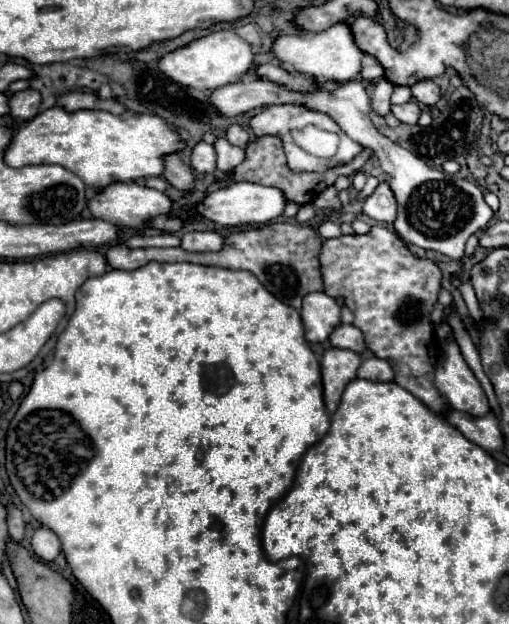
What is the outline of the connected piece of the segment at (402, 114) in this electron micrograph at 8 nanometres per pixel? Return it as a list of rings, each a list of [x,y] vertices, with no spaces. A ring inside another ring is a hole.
[[[407,102],[407,104],[401,104],[401,106],[391,106],[391,112],[401,122],[405,122],[405,124],[417,124],[419,114],[421,114],[421,108],[415,102]]]

